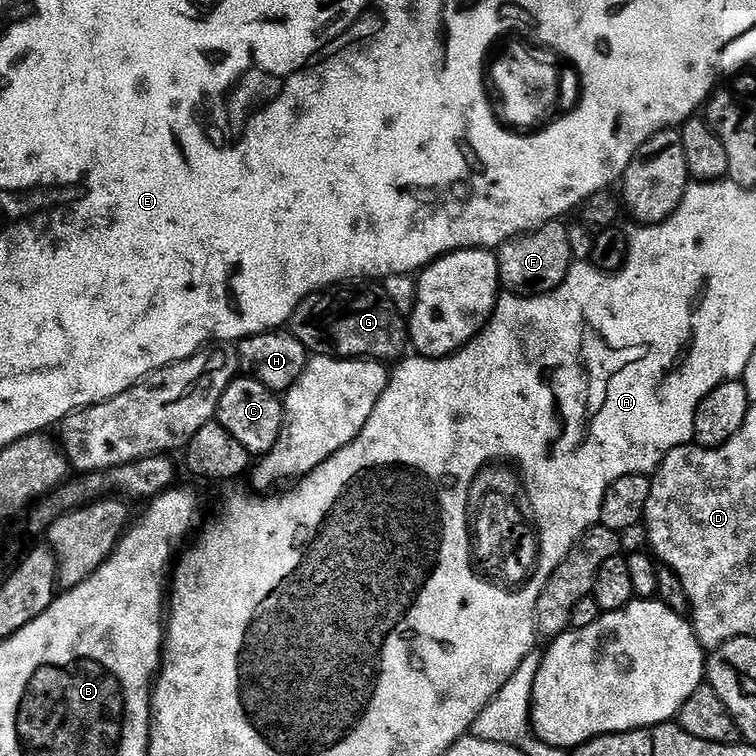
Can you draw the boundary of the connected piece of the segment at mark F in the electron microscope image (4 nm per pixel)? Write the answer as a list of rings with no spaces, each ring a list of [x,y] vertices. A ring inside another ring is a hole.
[[[552,220],[533,232],[525,232],[500,245],[496,252],[500,283],[509,293],[517,296],[544,296],[552,292],[571,270],[572,236],[560,220]]]

